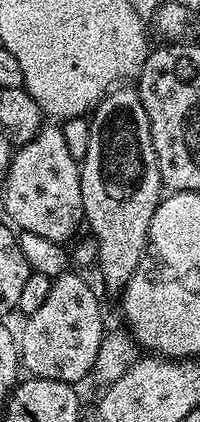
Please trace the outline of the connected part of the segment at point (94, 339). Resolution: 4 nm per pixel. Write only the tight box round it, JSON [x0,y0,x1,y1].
[19,271,107,383]

